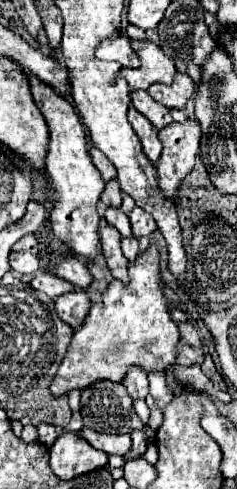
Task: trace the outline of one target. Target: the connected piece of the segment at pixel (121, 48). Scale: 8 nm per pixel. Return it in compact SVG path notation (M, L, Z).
M122 36L114 38L110 42L102 42L102 46L98 46L98 50L96 50L96 58L106 60L106 62L114 60L126 68L138 68L140 66L136 52L128 44L128 38L122 38Z

